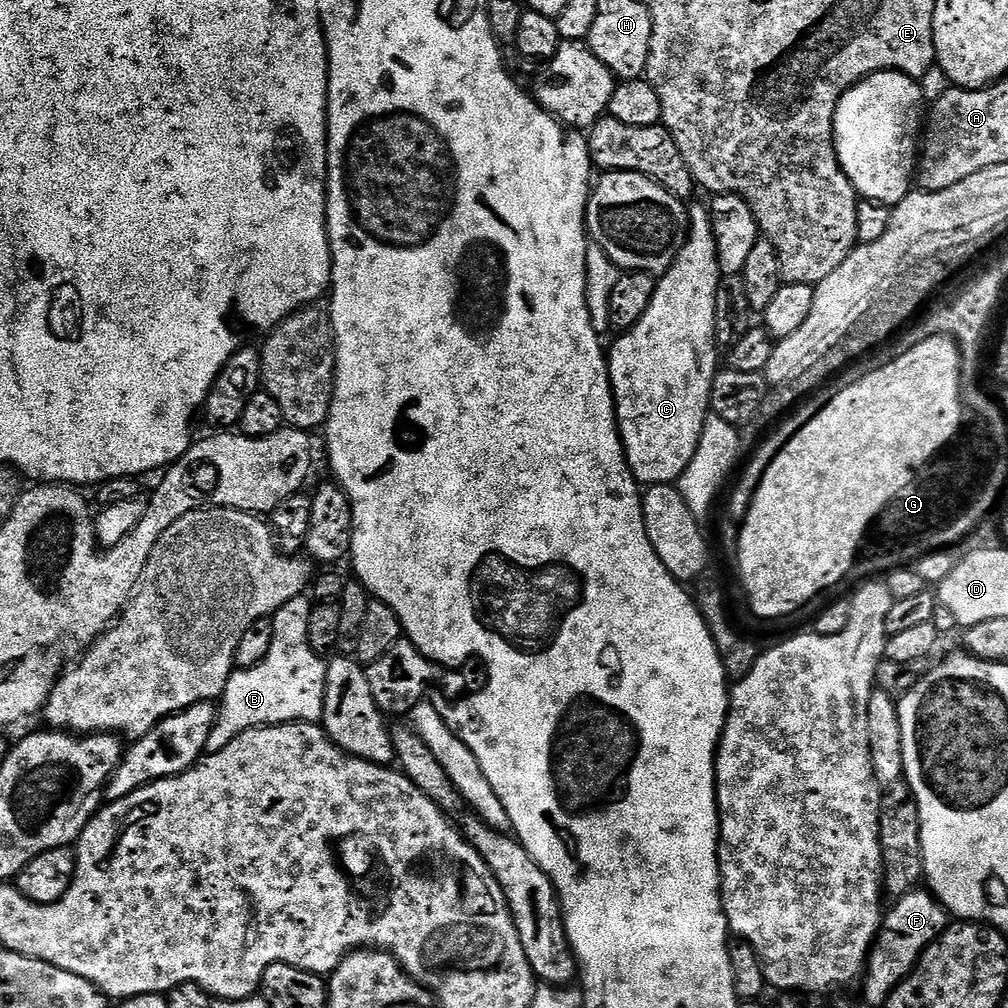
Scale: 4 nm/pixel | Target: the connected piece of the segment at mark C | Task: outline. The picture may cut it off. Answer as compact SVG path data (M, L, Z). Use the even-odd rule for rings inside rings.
M693 203L688 208L688 223L690 225L688 238L684 241L682 250L674 258L674 262L668 267L668 271L659 277L656 289L654 290L654 298L650 298L650 307L646 309L646 314L642 314L640 321L628 332L617 335L612 348L610 344L606 352L608 357L608 377L612 383L612 396L616 399L616 424L620 427L620 441L624 444L624 453L634 478L644 486L676 484L682 473L686 470L686 466L690 466L690 458L694 458L694 454L698 450L698 442L702 438L704 423L708 421L710 415L710 390L712 389L712 379L716 377L718 371L718 363L716 364L718 349L716 347L716 339L714 338L714 298L716 297L718 282L722 273L716 258L716 243L712 233L709 209L705 205L703 208L702 205L695 204Z

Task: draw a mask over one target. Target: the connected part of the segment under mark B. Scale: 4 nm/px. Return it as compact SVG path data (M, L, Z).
M301 594L286 602L286 606L271 617L274 642L270 646L270 654L266 654L258 666L233 671L226 682L226 690L218 701L216 724L210 730L209 753L222 750L222 746L230 746L238 734L251 728L323 721L328 666L325 657L315 652L308 641L308 623L313 607L313 601Z

